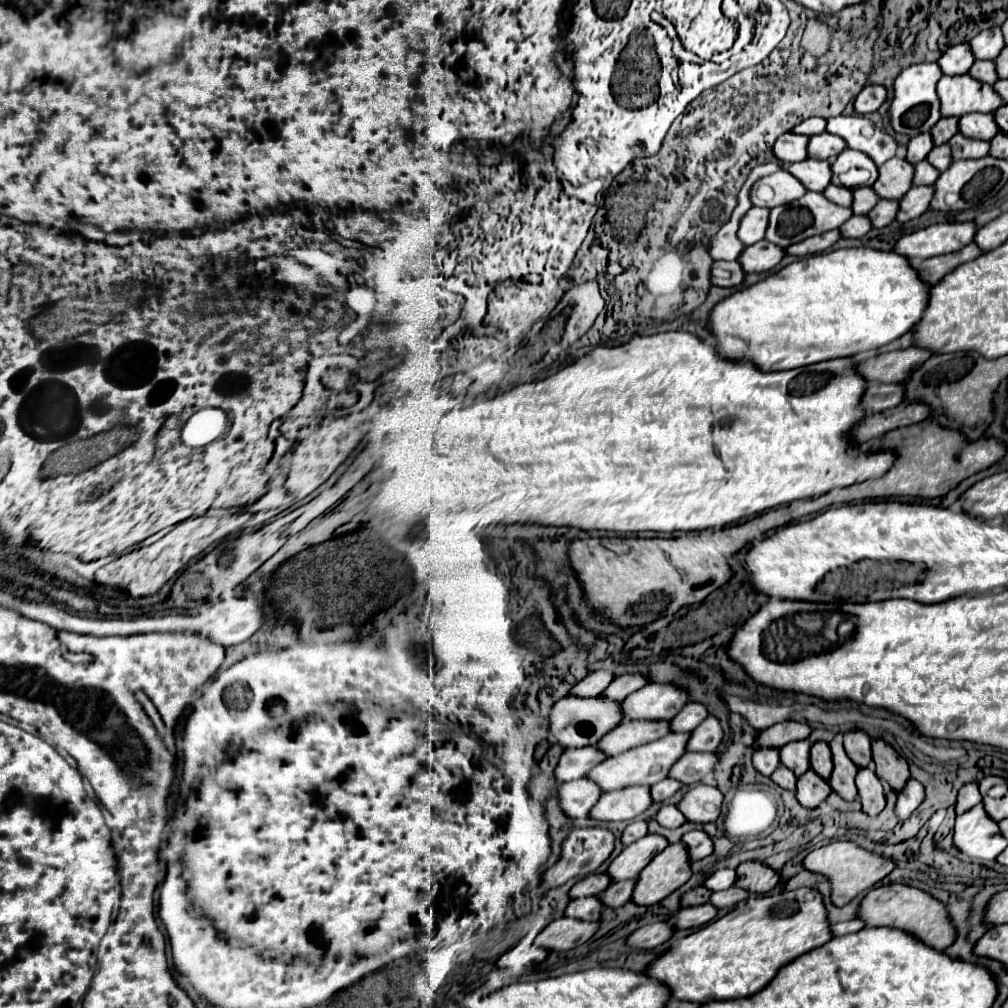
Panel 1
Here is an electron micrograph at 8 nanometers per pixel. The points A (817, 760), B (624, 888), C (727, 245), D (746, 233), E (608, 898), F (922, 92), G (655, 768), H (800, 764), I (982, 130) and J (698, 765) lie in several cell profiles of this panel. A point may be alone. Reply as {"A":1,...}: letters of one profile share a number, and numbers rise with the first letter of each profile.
{"A":1,"B":2,"C":3,"D":4,"E":2,"F":5,"G":6,"H":7,"I":8,"J":9}

